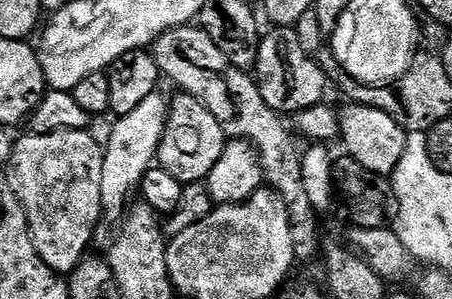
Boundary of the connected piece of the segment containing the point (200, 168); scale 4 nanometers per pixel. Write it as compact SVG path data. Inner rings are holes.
M178 94L175 100L171 99L168 104L166 113L166 125L164 126L164 134L160 138L158 146L158 155L156 157L157 167L168 170L168 174L172 174L172 178L179 180L184 186L188 184L197 184L205 181L206 175L212 170L212 166L216 166L216 162L220 162L220 154L228 143L228 137L216 118L209 113L196 98L185 94Z

